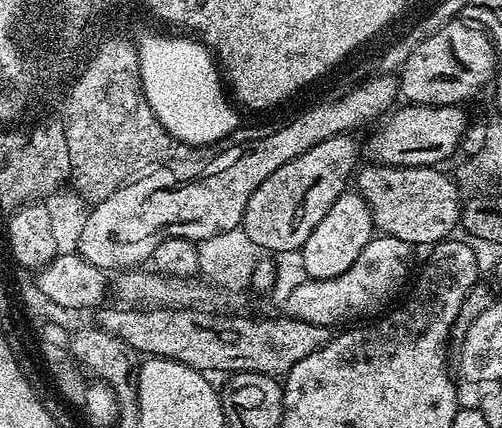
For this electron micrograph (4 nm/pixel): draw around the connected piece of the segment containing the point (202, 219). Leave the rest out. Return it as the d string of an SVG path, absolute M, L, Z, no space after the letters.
M379 73L373 77L367 82L360 83L355 90L350 90L347 94L332 99L331 102L322 102L319 106L304 111L299 118L292 119L287 126L282 126L279 130L272 131L271 134L263 133L257 140L243 141L241 143L243 146L228 147L222 154L222 167L219 170L210 170L207 174L202 174L199 178L194 178L191 182L176 187L175 190L165 190L157 182L157 177L151 176L136 180L132 184L112 192L112 196L108 196L108 200L97 203L87 213L84 232L80 235L76 249L77 253L81 254L84 260L88 260L88 264L92 264L96 268L107 272L123 272L141 267L144 264L141 262L149 263L153 259L156 248L165 238L186 238L189 242L197 244L205 238L216 236L217 233L241 227L244 208L248 208L248 200L252 196L252 192L256 192L256 188L260 188L260 184L264 184L264 180L268 180L268 176L272 176L272 172L276 172L276 168L280 168L280 164L288 164L288 160L308 152L308 148L312 148L332 136L350 134L357 126L362 126L365 122L372 121L371 123L373 123L375 120L381 119L399 101L400 82L393 73Z

